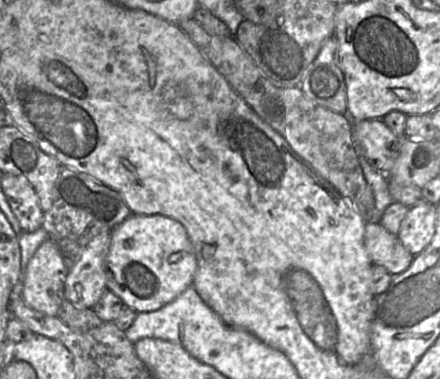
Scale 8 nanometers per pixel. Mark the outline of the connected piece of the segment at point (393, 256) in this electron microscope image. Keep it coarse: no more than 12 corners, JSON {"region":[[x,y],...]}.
{"region":[[366,223],[365,247],[372,264],[391,275],[414,258],[397,235]]}

